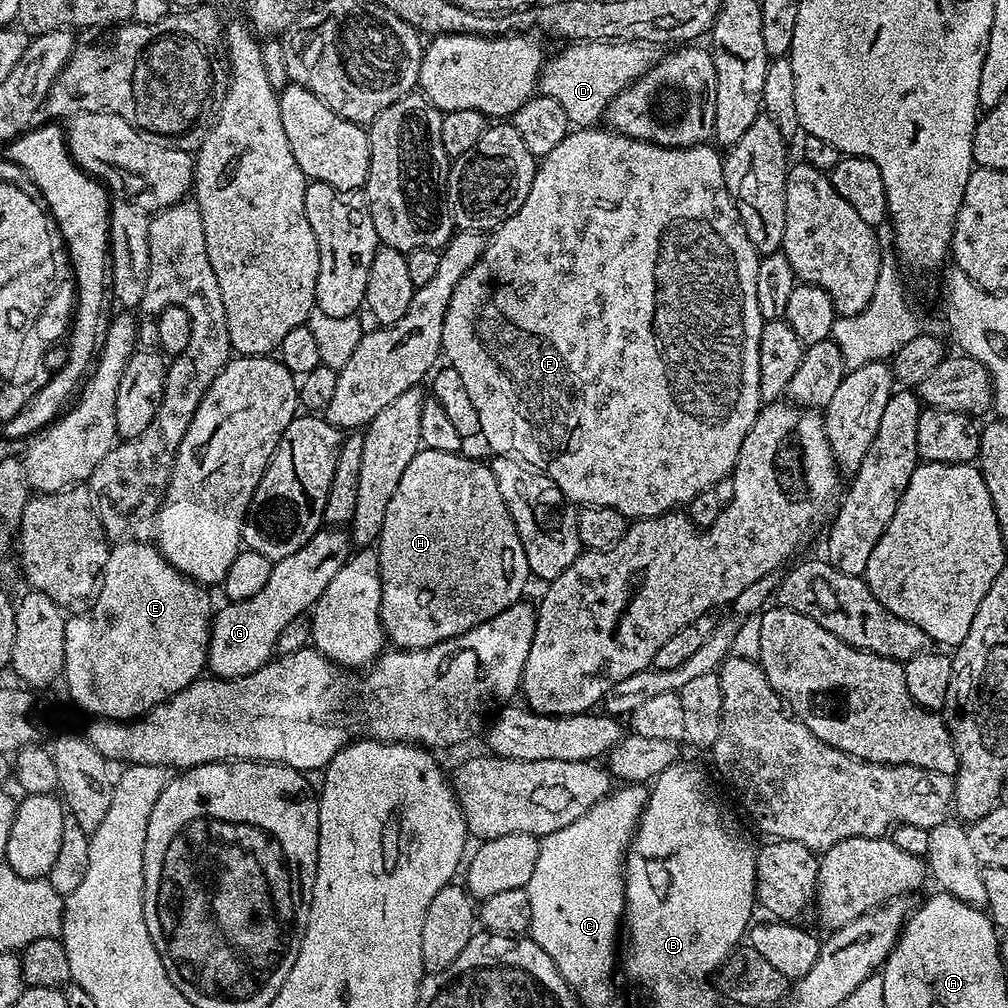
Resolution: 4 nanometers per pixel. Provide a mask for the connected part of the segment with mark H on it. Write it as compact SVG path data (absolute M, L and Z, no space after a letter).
M424 448L419 451L412 462L403 471L394 496L386 509L385 522L382 524L378 539L378 555L380 557L380 581L382 582L382 602L380 603L380 621L384 627L385 637L392 640L397 649L429 648L438 642L446 642L458 634L466 634L474 626L502 614L502 610L517 603L530 581L528 563L522 542L518 538L518 530L506 510L506 502L502 502L502 494L498 490L498 482L494 482L494 474L487 463L479 464L476 460L467 460L460 452L444 453Z

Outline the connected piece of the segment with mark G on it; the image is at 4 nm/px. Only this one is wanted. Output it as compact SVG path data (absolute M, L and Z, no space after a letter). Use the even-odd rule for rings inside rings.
M321 530L312 535L302 550L294 550L294 554L275 561L270 582L266 582L254 598L225 603L225 608L213 615L207 671L213 677L233 680L254 674L263 664L267 664L273 659L278 634L282 634L286 622L305 615L315 605L322 590L330 586L330 578L338 574L349 555L350 536L347 531Z

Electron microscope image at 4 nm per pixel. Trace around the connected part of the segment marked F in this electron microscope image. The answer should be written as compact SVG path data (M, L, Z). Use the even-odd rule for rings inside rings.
M604 126L569 131L568 136L562 138L562 142L558 142L558 146L554 146L554 150L550 150L550 154L546 154L537 163L534 182L530 186L530 194L526 194L526 202L522 202L522 206L518 206L515 214L502 221L499 228L491 233L478 263L454 288L450 306L444 315L442 356L447 367L458 370L462 382L466 385L466 391L469 392L474 407L478 410L480 436L488 443L489 453L497 456L513 456L515 460L529 464L531 468L539 468L556 483L565 501L573 500L576 506L613 508L632 522L642 520L645 516L661 516L673 510L683 509L695 496L702 494L702 490L714 486L714 482L722 478L733 475L738 450L742 450L742 442L746 442L746 434L750 431L750 426L754 426L754 418L758 418L762 407L759 396L759 339L765 323L758 308L757 295L758 268L762 256L747 237L746 226L743 225L735 202L728 193L726 180L723 178L723 164L721 153L708 144L696 144L693 148L663 148L657 144L647 144L645 140L635 140L620 132L613 132Z

